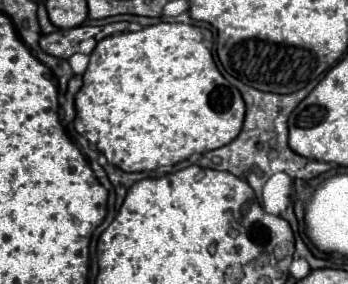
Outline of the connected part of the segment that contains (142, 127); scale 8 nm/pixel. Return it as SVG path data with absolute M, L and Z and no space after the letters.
M168 22L100 40L90 54L84 84L76 94L76 132L124 172L150 172L160 166L174 166L192 154L230 144L242 130L246 104L240 92L218 72L212 58L212 40L208 28Z

